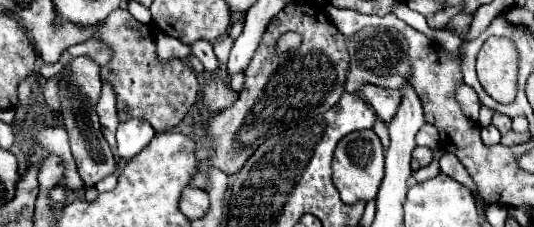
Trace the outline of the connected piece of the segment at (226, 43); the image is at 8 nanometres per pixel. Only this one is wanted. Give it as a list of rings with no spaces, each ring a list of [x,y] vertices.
[[[232,37],[220,39],[220,41],[214,43],[214,53],[216,53],[216,57],[218,57],[220,63],[226,63],[226,61],[228,61],[228,53],[230,53],[230,49],[232,49],[232,43],[234,43]]]

